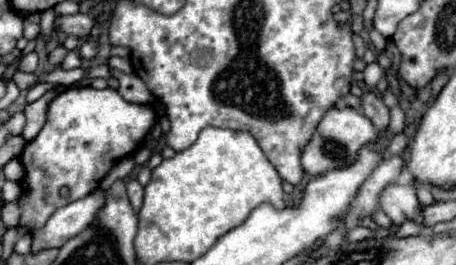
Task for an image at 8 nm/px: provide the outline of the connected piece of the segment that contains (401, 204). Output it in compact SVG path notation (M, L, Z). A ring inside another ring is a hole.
M410 184L388 186L380 196L380 208L396 224L402 224L404 220L414 220L416 224L422 224L422 208L420 208L416 190Z

